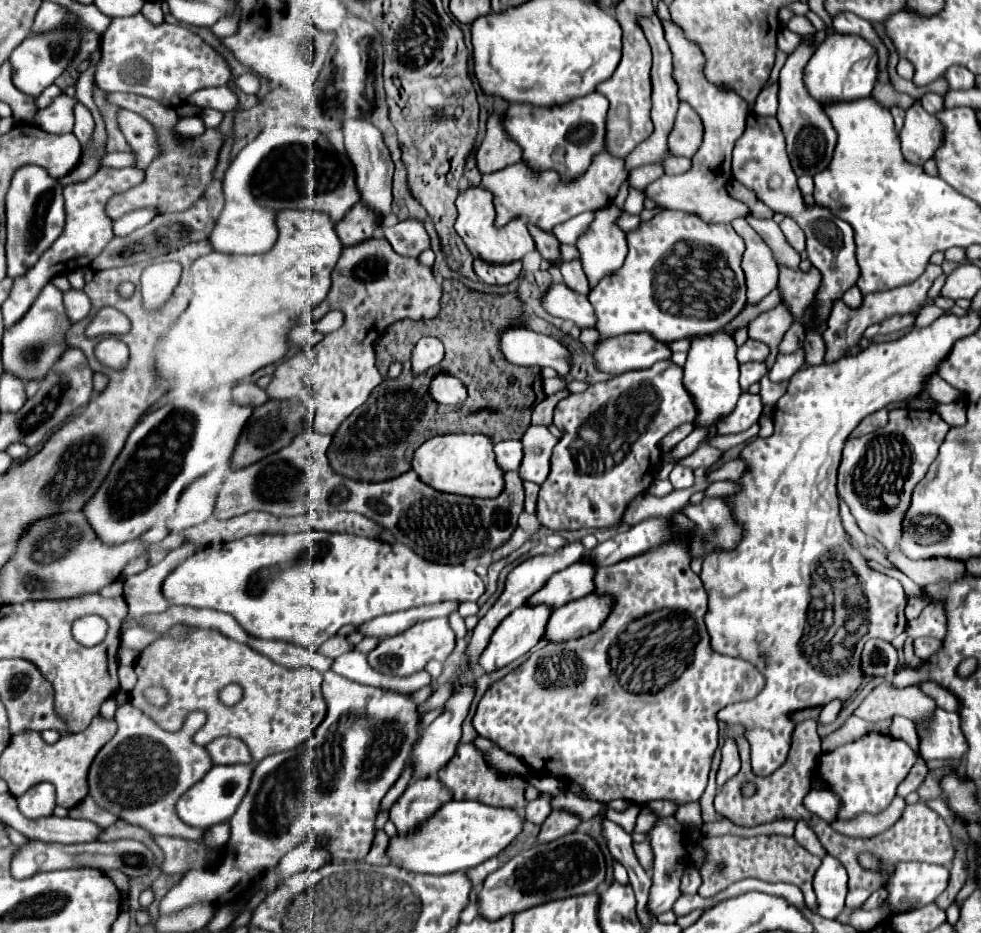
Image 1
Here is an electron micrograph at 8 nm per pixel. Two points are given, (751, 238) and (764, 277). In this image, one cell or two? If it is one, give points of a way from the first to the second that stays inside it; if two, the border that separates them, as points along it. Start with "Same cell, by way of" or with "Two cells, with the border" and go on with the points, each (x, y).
Same cell, by way of (760, 257)

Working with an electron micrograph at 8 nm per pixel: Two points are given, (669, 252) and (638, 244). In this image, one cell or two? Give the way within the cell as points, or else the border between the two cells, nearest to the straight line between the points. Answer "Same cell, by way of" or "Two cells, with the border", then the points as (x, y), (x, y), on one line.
Same cell, by way of (655, 246)

